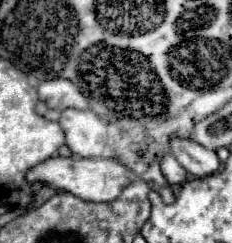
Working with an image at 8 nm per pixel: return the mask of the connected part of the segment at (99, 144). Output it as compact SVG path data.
M65 109L59 125L65 131L65 143L77 157L101 157L107 143L107 123L93 111Z

